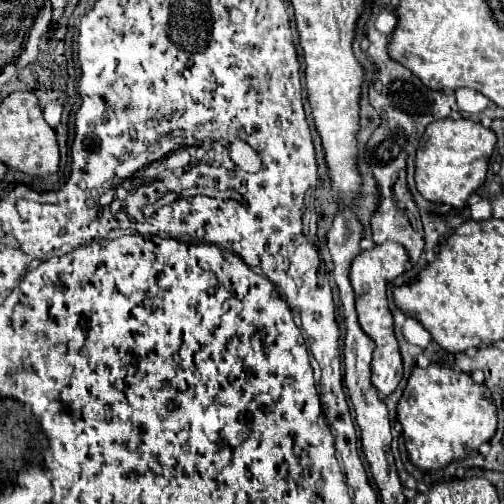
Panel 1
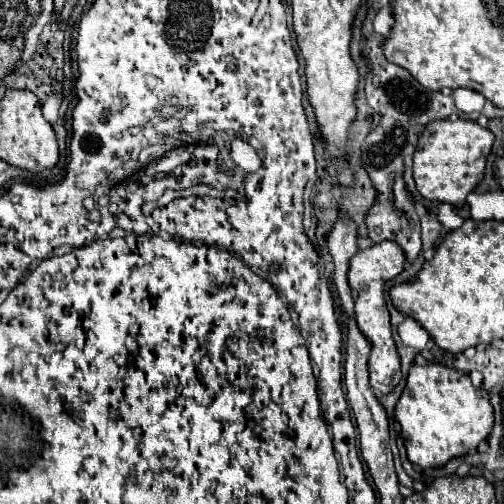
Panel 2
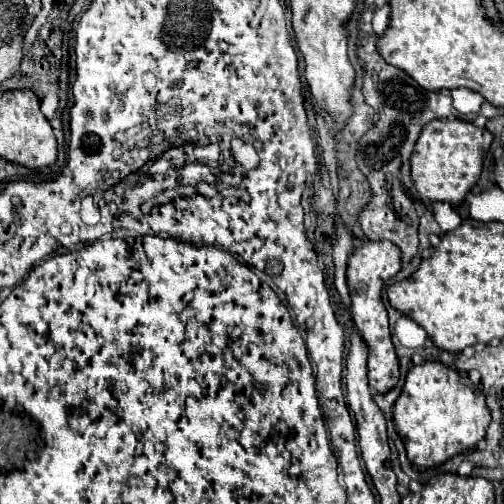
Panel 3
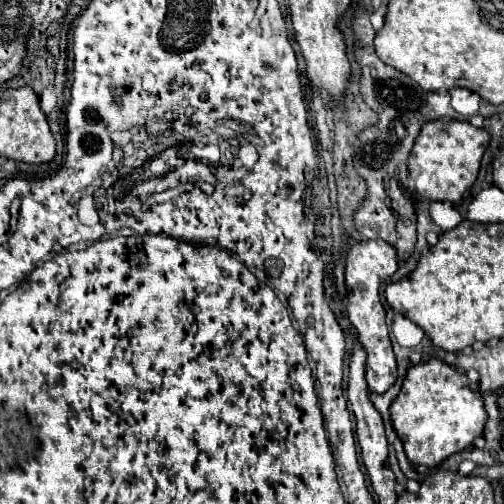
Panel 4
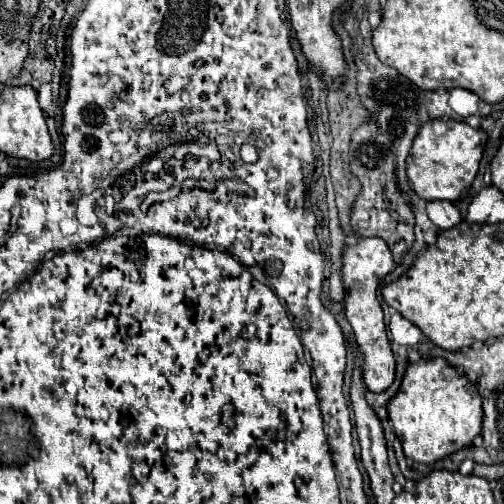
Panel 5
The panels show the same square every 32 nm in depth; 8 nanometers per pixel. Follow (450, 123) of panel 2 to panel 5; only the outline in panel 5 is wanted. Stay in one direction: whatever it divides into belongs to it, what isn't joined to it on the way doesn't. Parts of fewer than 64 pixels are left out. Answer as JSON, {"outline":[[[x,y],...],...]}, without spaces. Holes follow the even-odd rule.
{"outline":[[[430,120],[422,124],[406,160],[406,174],[412,190],[424,200],[456,202],[460,194],[474,182],[486,148],[488,134],[482,128],[472,128],[456,120]]]}

